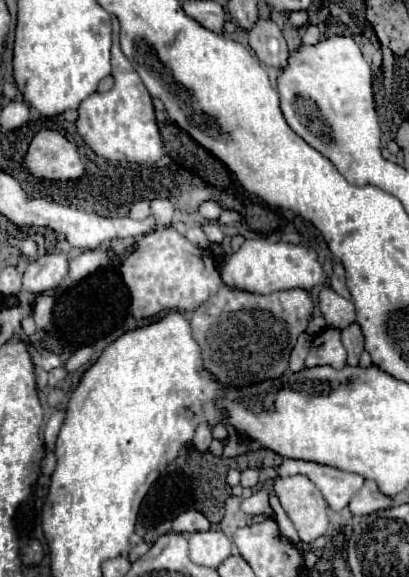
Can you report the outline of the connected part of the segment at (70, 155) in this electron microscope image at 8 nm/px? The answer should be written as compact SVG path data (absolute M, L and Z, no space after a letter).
M44 130L34 136L24 158L24 166L36 178L48 180L74 180L84 174L84 164L76 144L52 130Z

